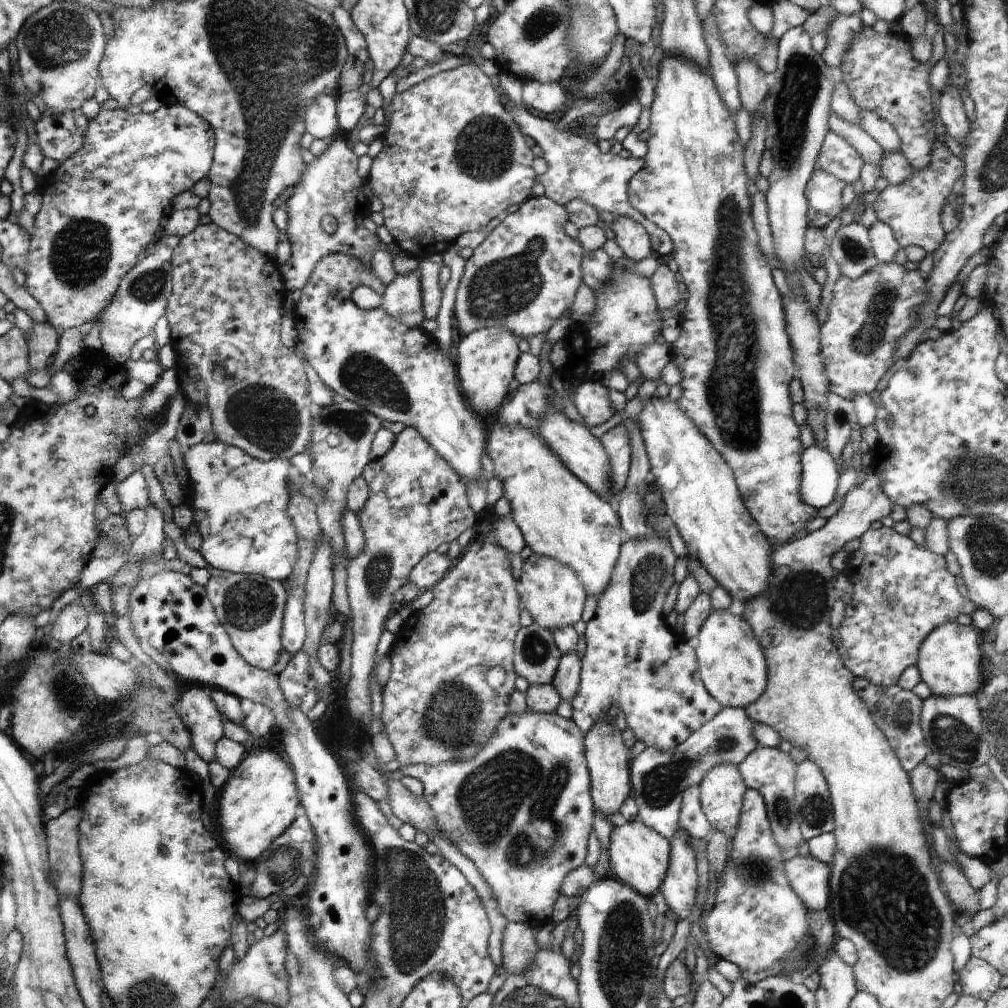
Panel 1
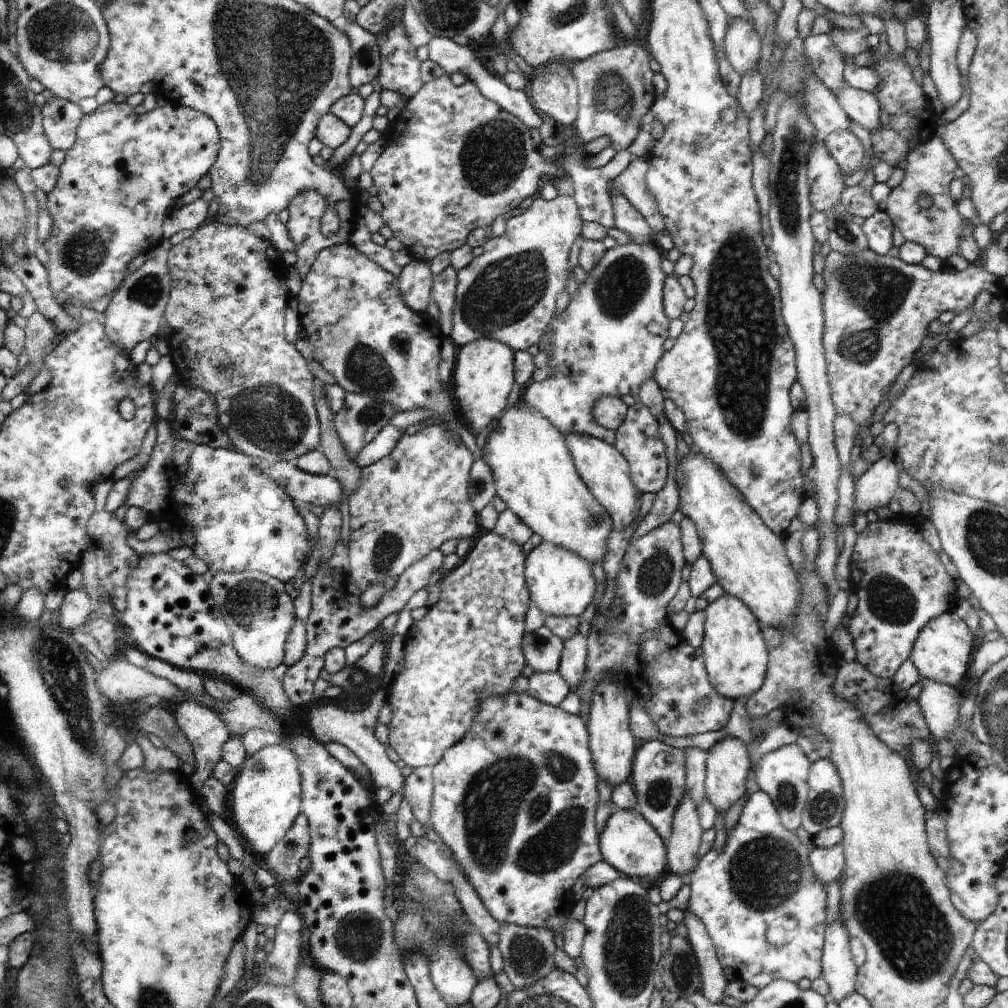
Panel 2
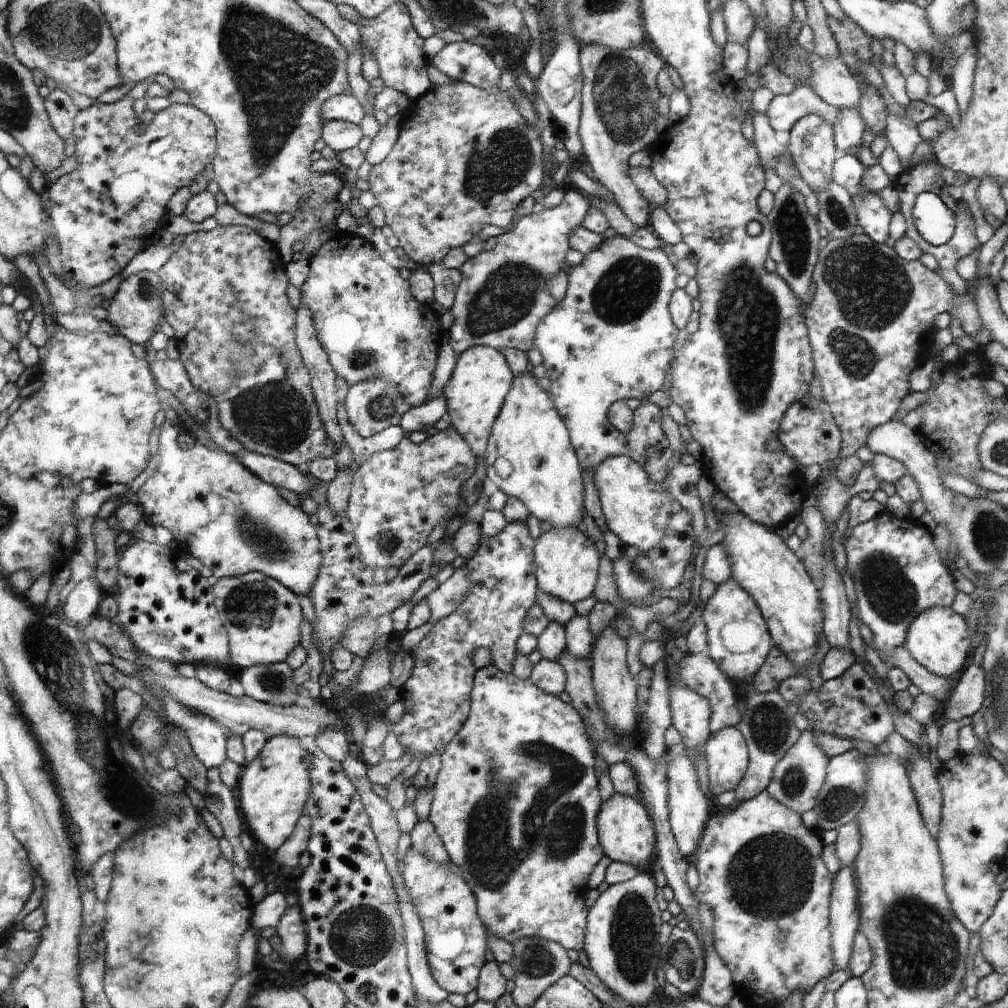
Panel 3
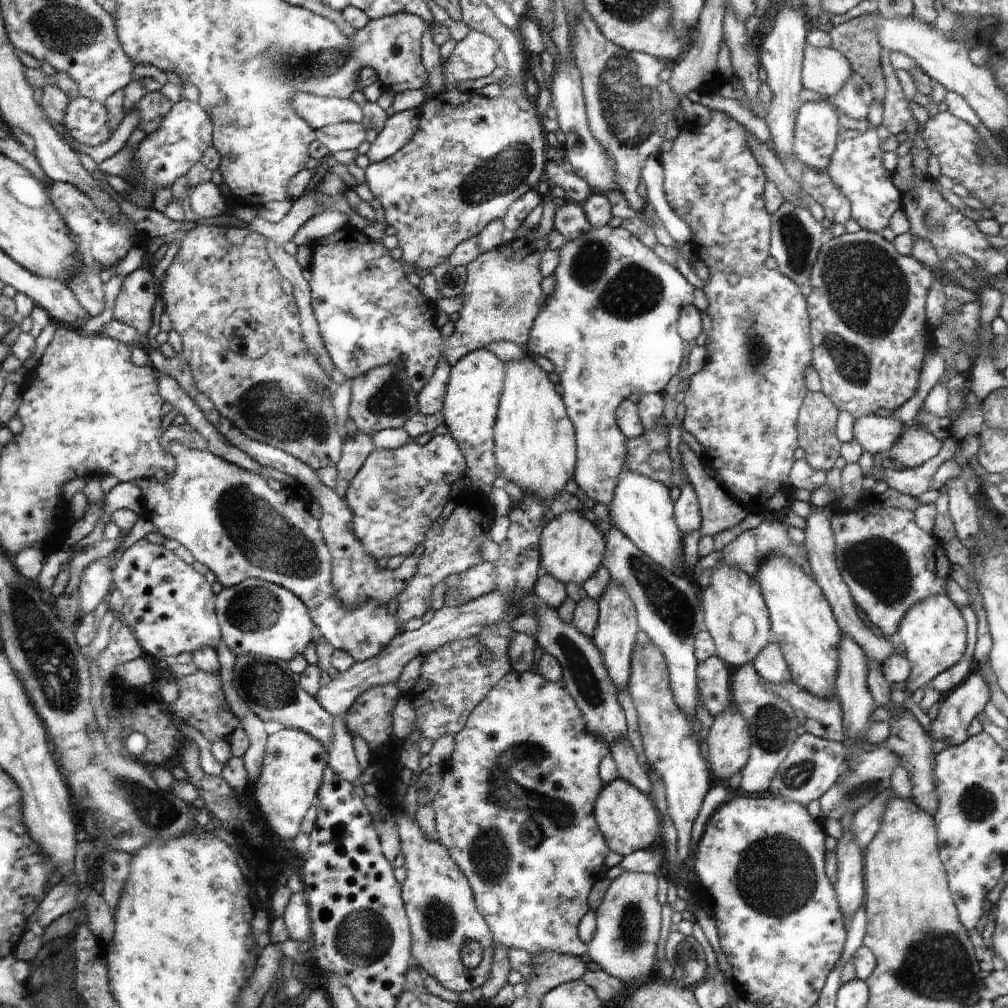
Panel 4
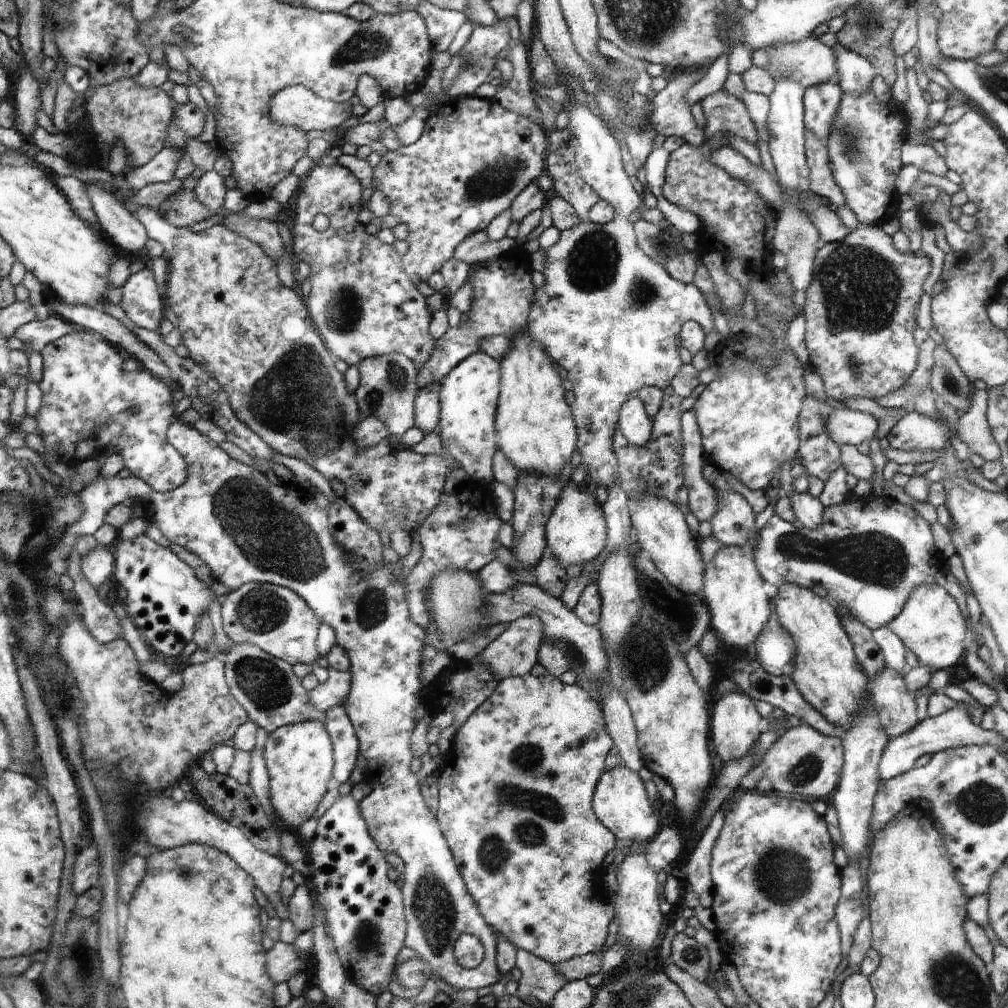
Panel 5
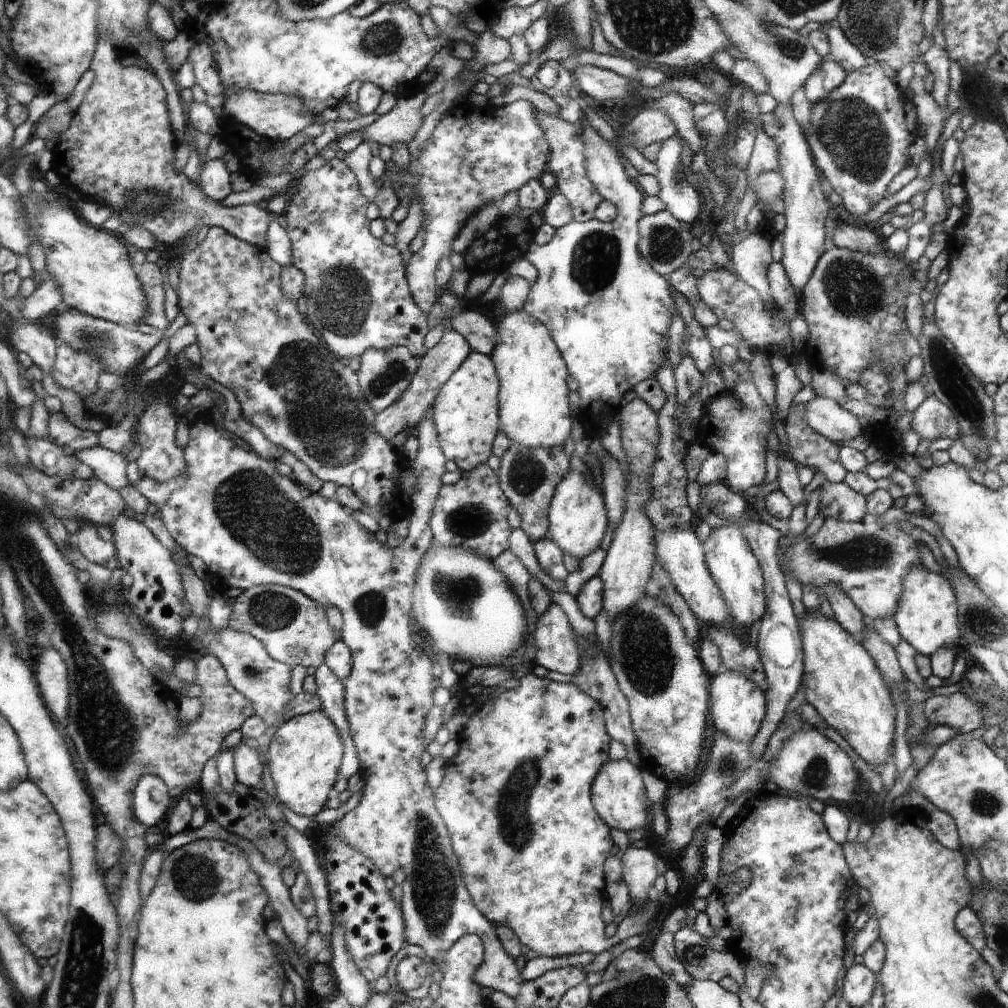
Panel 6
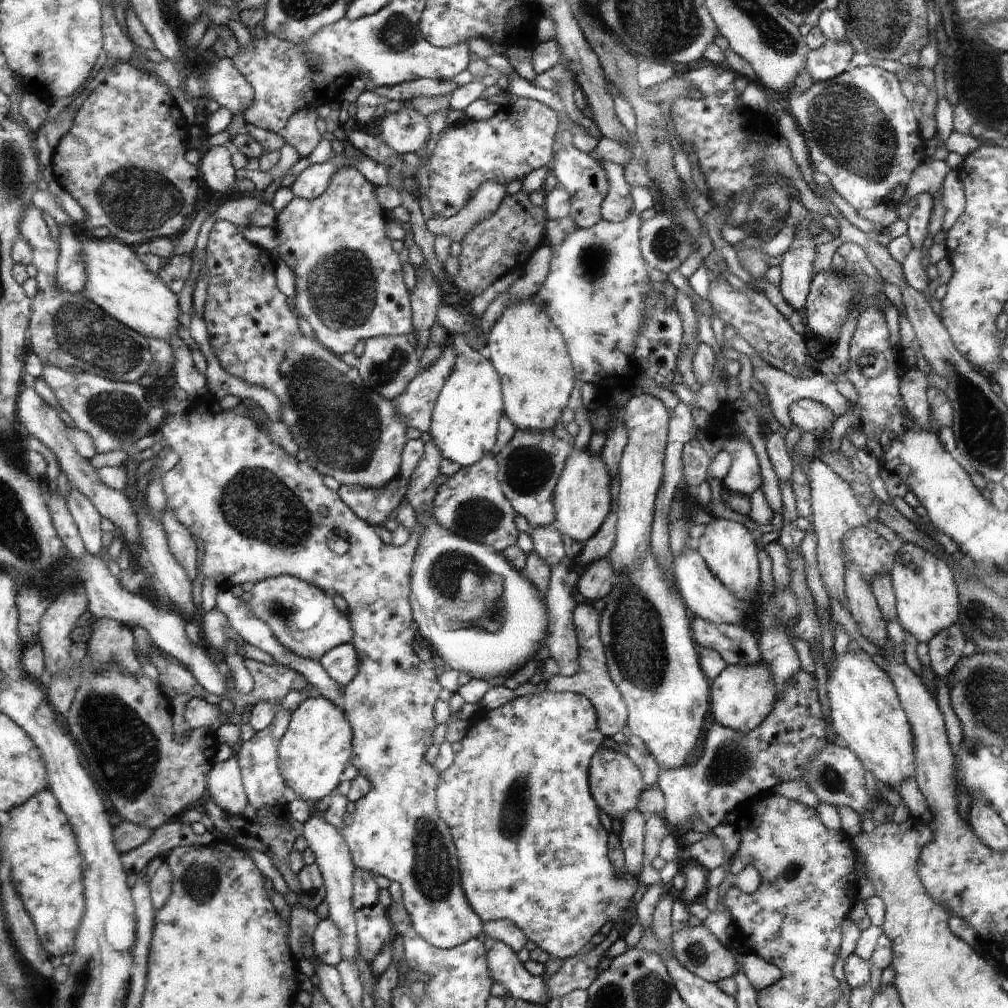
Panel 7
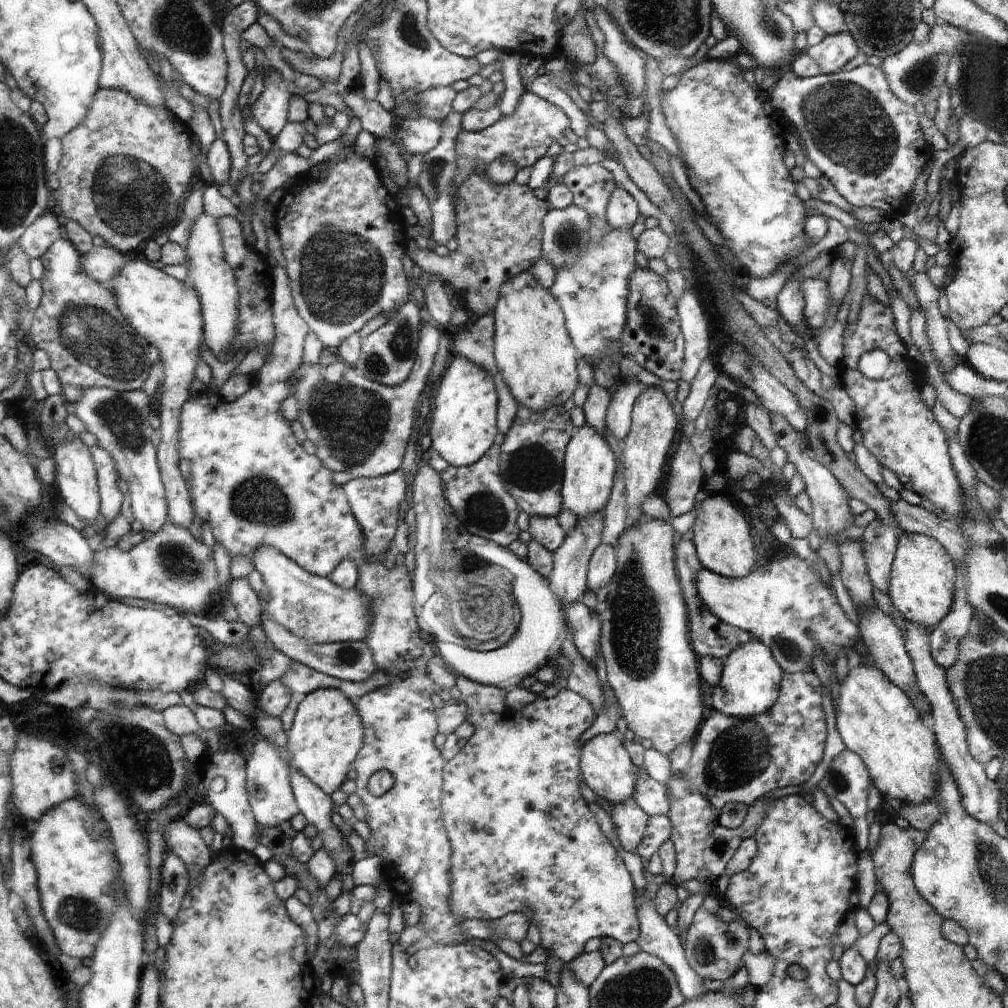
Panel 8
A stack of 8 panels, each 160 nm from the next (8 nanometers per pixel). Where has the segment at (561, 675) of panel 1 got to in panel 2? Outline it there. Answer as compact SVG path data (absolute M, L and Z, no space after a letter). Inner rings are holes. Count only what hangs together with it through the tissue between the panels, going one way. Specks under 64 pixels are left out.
M581 633L571 636L564 642L564 654L561 655L559 673L575 690L585 674L588 658L587 638Z

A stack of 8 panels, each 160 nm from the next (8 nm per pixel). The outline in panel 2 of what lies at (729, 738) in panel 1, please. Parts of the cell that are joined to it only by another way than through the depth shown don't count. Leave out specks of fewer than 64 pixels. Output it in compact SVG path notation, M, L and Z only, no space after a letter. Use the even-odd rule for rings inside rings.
M644 741L642 748L636 752L634 770L630 776L637 796L636 809L657 829L665 842L671 835L674 811L686 793L686 759L684 749L671 747L663 741Z

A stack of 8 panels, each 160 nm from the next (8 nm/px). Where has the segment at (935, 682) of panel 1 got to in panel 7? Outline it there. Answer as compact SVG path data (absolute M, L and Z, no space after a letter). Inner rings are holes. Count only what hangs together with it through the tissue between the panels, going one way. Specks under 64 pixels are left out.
M904 543L889 576L897 603L897 620L918 642L928 644L938 632L950 629L958 621L958 589L952 570L942 558L912 543Z

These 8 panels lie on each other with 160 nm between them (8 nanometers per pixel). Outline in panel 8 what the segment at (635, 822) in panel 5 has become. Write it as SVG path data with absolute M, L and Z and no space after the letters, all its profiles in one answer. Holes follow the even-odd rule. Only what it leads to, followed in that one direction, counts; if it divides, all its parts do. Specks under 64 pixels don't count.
M598 734L585 742L582 748L581 770L584 782L590 790L610 804L620 804L626 802L626 798L634 797L640 770L632 763L624 742L618 740L614 734Z

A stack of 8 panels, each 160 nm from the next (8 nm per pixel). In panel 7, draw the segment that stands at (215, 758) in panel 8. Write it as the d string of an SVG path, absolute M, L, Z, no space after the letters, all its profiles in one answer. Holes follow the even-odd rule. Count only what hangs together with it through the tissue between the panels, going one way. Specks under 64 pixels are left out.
M235 755L228 760L215 763L208 778L210 798L222 806L228 814L242 814L247 796L241 778L241 770Z

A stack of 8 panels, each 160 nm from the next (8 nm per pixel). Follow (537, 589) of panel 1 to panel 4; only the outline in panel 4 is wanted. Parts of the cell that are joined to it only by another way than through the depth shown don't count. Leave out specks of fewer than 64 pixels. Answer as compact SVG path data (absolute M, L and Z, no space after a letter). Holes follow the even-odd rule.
M580 510L566 511L546 524L541 538L541 553L544 572L565 585L568 582L582 584L596 572L600 562L604 562L604 536L580 514Z

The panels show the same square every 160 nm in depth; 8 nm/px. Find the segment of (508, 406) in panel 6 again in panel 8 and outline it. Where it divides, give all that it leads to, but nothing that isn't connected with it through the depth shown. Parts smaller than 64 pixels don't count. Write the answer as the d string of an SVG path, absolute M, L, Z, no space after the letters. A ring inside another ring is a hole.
M522 272L508 280L501 288L501 300L492 313L495 324L494 334L494 360L496 368L504 380L504 384L516 404L530 410L548 412L552 408L562 406L576 390L578 376L576 376L577 350L572 348L569 330L566 330L565 316L558 301L550 294L549 290L542 288L530 272Z

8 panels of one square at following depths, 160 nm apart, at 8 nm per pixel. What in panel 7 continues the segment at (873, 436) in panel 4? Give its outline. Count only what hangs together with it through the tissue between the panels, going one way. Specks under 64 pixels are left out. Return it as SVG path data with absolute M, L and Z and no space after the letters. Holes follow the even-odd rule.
M811 399L794 402L790 406L789 416L792 423L801 431L810 433L814 430L824 432L832 428L832 424L837 419L824 404Z

